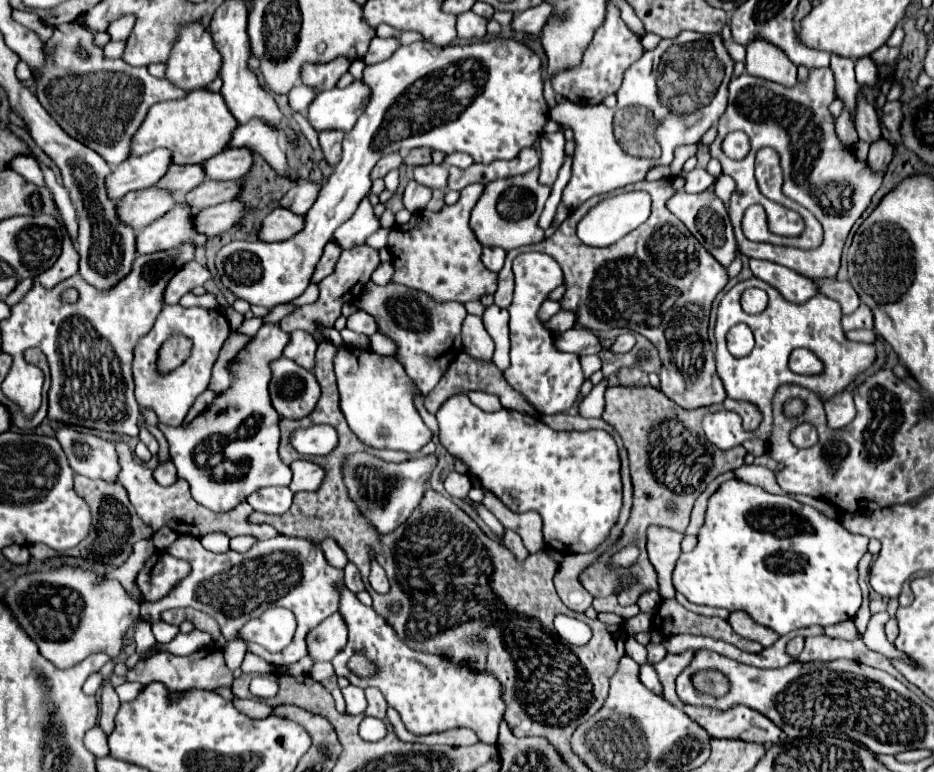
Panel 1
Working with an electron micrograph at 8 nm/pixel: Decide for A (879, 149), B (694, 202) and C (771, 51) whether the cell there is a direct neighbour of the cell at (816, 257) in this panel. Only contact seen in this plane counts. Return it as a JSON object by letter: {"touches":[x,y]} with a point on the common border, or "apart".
{"A":{"touches":[872,168]},"B":{"touches":[732,227]},"C":{"touches":[771,80]}}

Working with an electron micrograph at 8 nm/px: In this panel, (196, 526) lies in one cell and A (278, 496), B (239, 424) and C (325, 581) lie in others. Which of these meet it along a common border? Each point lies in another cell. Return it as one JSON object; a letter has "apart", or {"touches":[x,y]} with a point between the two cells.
{"A":{"touches":[250,505]},"B":{"touches":[203,504]},"C":{"touches":[190,534]}}

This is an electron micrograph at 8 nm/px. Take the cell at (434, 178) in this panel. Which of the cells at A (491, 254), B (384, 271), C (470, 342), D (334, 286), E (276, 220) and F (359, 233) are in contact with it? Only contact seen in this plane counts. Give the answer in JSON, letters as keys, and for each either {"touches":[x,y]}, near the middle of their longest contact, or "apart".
{"A":"apart","B":"apart","C":"apart","D":"apart","E":"apart","F":"apart"}

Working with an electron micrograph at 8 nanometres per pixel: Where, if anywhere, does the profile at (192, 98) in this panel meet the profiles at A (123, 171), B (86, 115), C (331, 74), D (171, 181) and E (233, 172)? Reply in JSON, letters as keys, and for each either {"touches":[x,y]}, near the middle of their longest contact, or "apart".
{"A":{"touches":[154,149]},"B":{"touches":[147,114]},"C":"apart","D":{"touches":[187,163]},"E":{"touches":[215,155]}}

